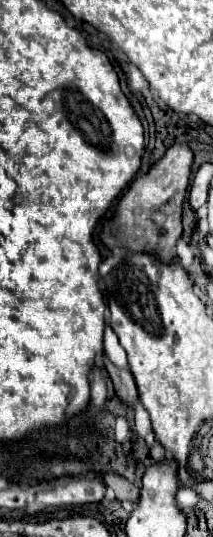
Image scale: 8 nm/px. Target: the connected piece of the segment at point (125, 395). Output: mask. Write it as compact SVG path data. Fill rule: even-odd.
M103 357L103 361L105 361L105 369L107 369L107 373L115 385L117 397L121 401L125 401L127 405L131 405L133 397L137 397L137 387L135 387L135 379L133 379L131 371L125 367L115 367L107 357Z

